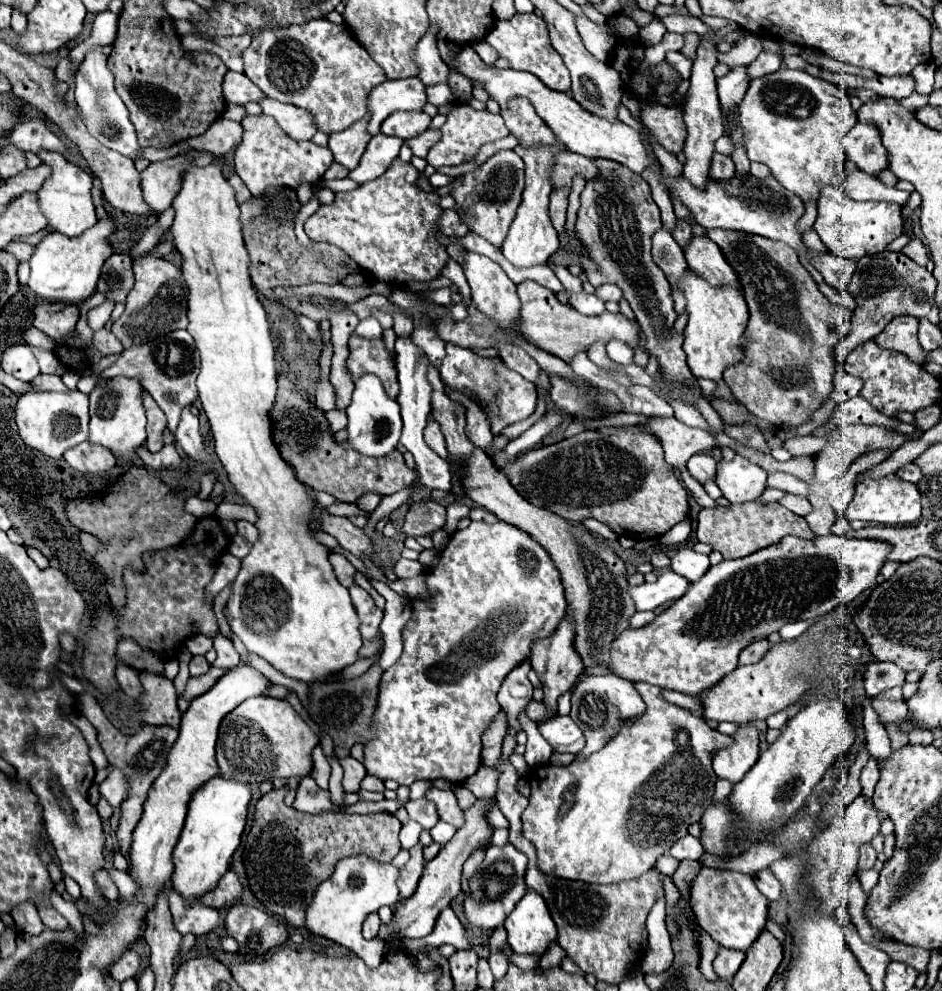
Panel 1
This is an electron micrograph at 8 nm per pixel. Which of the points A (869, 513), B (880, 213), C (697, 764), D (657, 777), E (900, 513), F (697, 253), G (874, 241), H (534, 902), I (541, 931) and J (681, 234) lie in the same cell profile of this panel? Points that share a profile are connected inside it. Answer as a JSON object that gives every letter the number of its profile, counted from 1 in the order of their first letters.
{"A":1,"B":2,"C":3,"D":3,"E":1,"F":4,"G":2,"H":5,"I":5,"J":6}

